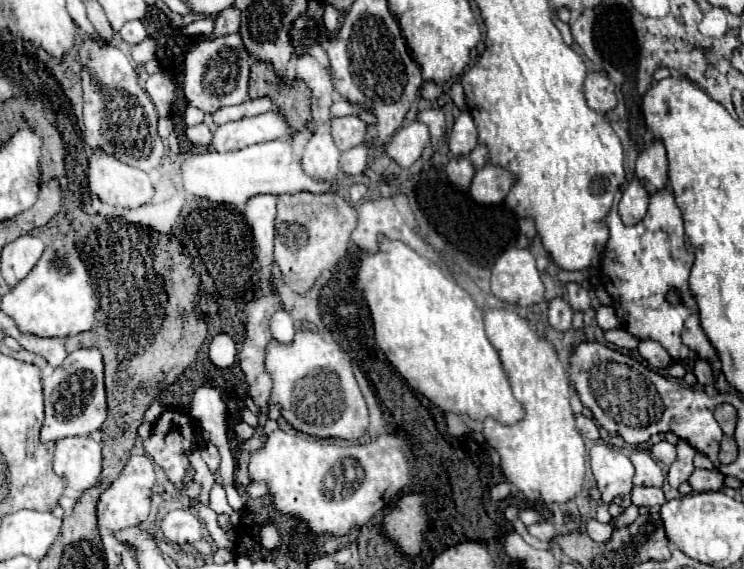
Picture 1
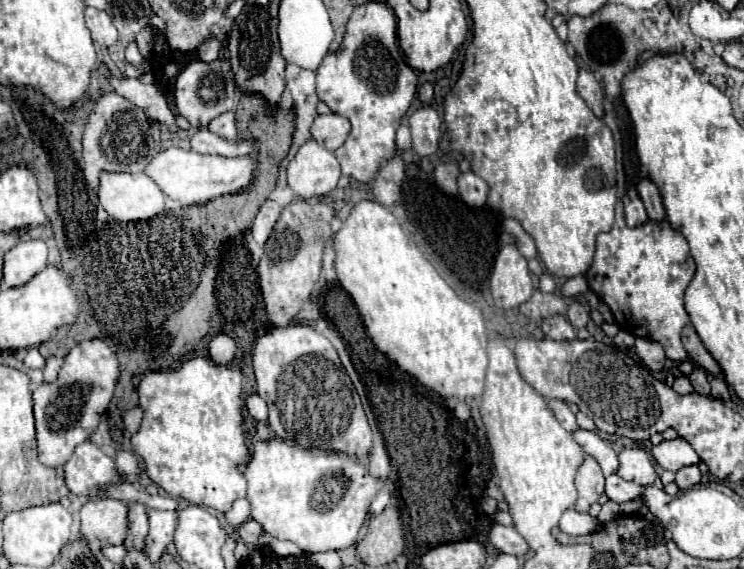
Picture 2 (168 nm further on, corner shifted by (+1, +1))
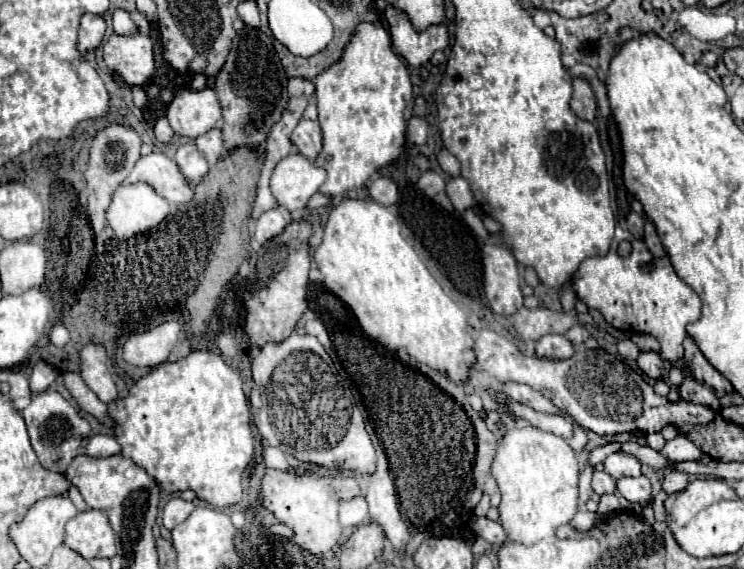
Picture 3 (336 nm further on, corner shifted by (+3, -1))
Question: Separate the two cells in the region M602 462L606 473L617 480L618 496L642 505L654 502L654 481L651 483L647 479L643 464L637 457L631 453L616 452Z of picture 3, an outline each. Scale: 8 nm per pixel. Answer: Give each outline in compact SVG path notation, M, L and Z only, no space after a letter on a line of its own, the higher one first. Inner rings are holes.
M616 452L608 455L602 462L606 473L616 480L624 477L640 477L644 472L641 461L631 453Z
M643 472L640 477L624 477L617 480L618 496L624 497L627 501L644 504L654 502L653 485L646 477L647 473Z

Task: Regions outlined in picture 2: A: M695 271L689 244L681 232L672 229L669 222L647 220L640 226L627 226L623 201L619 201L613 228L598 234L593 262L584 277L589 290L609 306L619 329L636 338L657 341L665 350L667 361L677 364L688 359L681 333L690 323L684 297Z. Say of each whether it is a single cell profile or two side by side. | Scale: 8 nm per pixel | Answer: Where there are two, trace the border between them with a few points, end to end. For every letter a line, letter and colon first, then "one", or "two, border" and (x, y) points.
A: one

